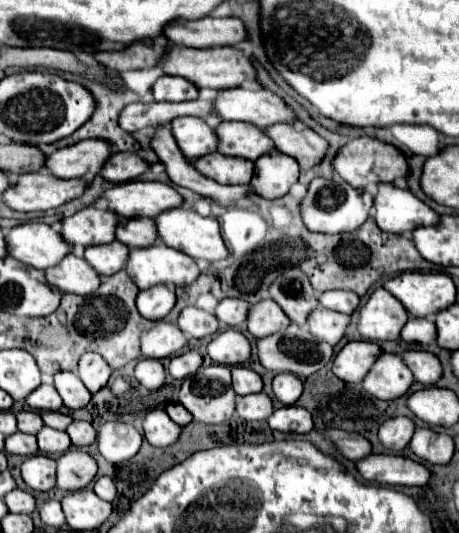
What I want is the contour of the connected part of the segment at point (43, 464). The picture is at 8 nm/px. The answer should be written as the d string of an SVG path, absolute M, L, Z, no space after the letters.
M32 455L22 463L22 479L36 491L50 491L56 483L56 461L46 455Z

